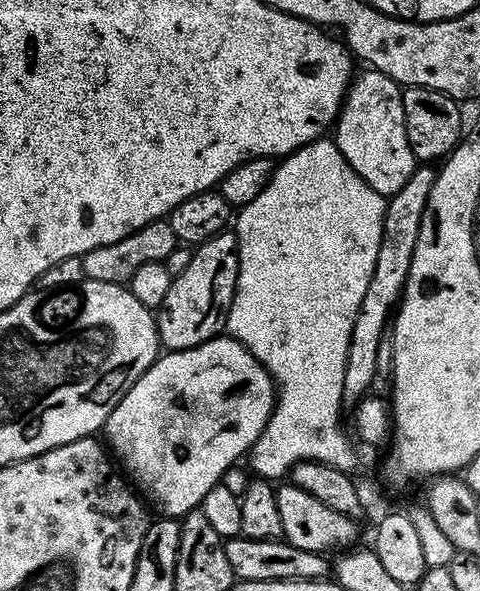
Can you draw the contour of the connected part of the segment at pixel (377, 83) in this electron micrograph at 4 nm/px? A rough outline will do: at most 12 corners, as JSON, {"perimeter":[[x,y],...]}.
{"perimeter":[[365,70],[335,143],[383,197],[411,178],[402,85]]}

